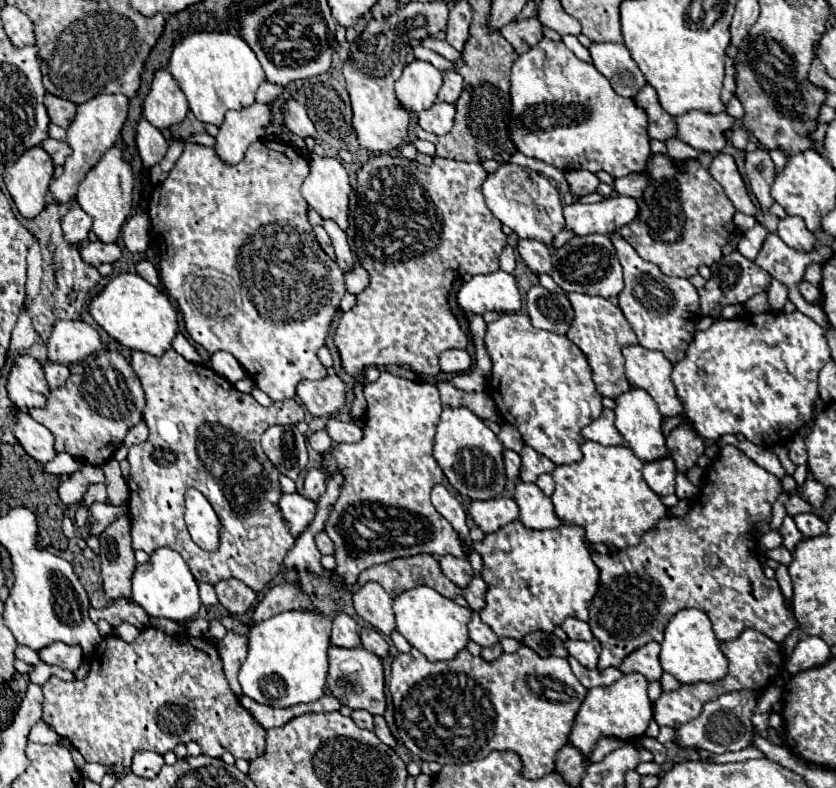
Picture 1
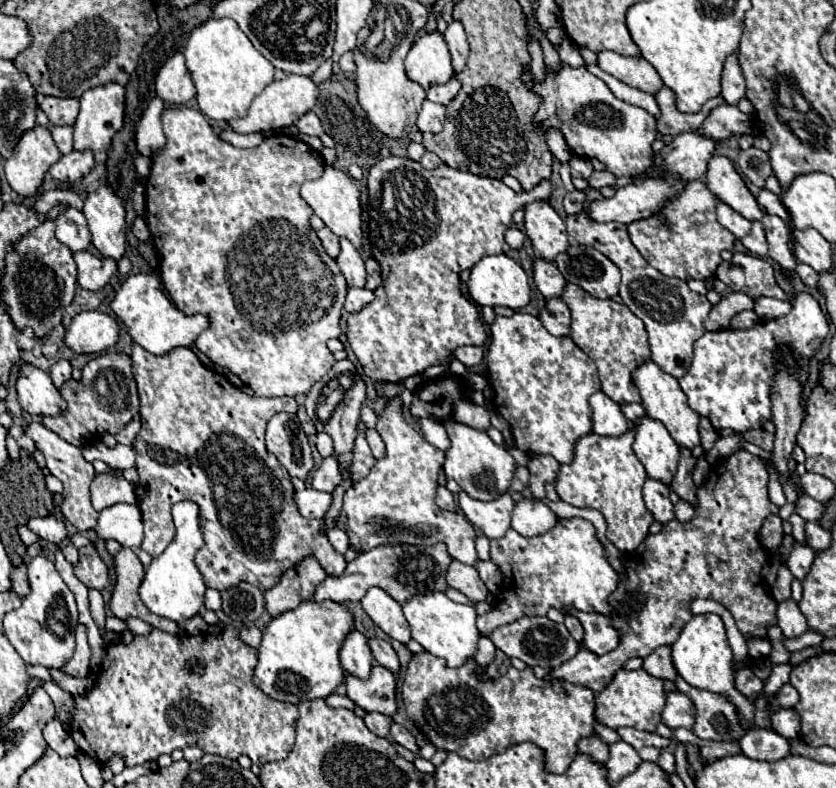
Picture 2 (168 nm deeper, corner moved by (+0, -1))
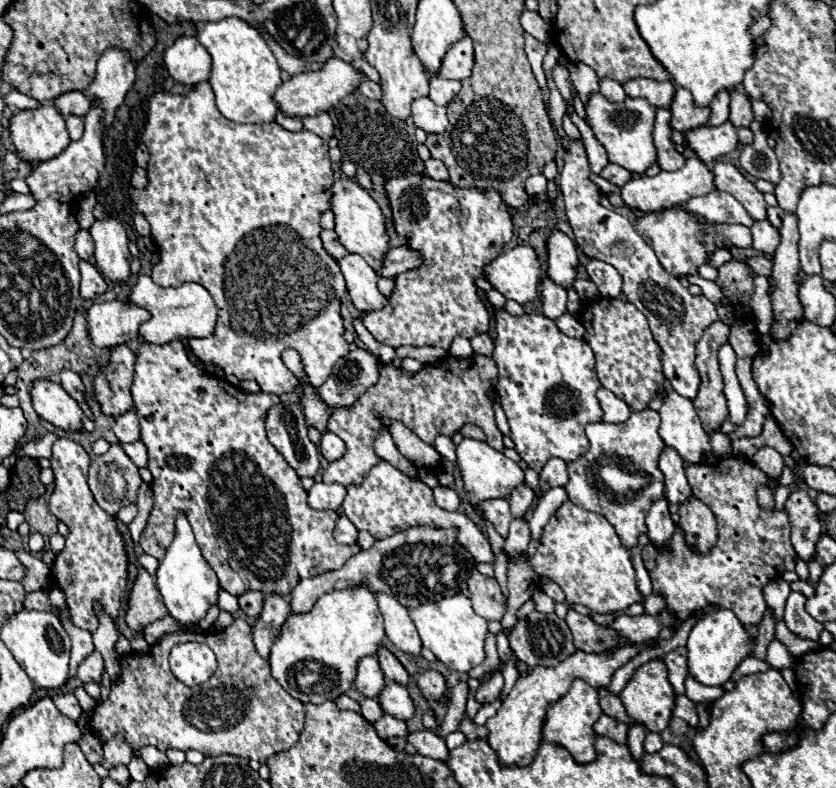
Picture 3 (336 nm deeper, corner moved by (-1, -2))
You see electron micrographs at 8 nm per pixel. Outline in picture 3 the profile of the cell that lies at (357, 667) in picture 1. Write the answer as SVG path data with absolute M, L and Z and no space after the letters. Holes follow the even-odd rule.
M390 681L380 691L378 701L380 701L380 707L384 709L384 713L392 715L396 719L408 721L414 715L414 705L412 705L412 699L408 695L408 689L404 685L400 685L400 683Z

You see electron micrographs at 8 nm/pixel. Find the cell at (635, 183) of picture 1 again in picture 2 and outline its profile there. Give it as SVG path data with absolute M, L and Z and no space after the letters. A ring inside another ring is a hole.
M683 132L673 138L655 158L653 164L663 164L665 174L681 174L683 180L703 178L707 172L707 162L717 148L717 140L699 134L699 132Z

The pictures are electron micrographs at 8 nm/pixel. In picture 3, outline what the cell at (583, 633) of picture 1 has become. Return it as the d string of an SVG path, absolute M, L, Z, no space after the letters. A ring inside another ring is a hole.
M574 609L568 611L566 623L574 635L576 649L582 649L586 653L602 653L602 651L612 651L620 645L626 645L626 641L618 639L612 629L596 625L592 619L576 613Z

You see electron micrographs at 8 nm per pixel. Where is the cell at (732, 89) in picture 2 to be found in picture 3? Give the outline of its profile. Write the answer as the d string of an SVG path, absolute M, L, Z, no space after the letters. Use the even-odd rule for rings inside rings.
M720 91L712 103L710 103L710 123L708 125L720 125L720 123L726 123L728 121L728 105L730 105L730 95L732 91Z

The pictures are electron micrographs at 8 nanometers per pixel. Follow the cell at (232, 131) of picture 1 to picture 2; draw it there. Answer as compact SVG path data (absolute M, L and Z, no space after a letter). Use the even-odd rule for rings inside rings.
M287 74L283 80L271 82L251 104L249 114L239 120L231 120L229 124L241 132L241 134L251 134L259 130L275 130L275 128L285 128L295 124L303 114L307 114L319 96L319 86L309 78L309 76L297 76L297 74Z

